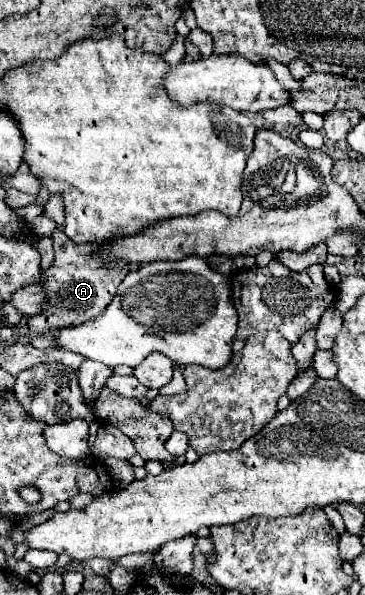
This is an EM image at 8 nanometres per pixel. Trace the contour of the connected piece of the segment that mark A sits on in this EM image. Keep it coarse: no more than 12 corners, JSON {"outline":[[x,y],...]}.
{"outline":[[53,230],[45,306],[27,326],[55,334],[99,316],[127,276],[95,244]]}

